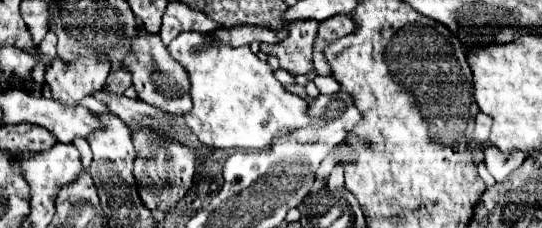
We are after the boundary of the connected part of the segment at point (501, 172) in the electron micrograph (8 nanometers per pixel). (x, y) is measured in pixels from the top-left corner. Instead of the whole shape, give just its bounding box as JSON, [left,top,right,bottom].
[485,145,525,182]

